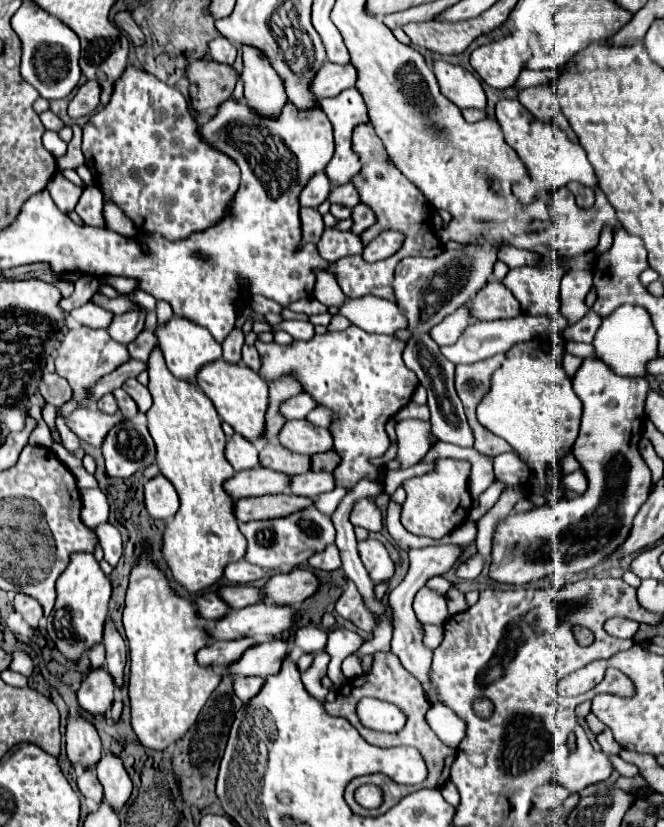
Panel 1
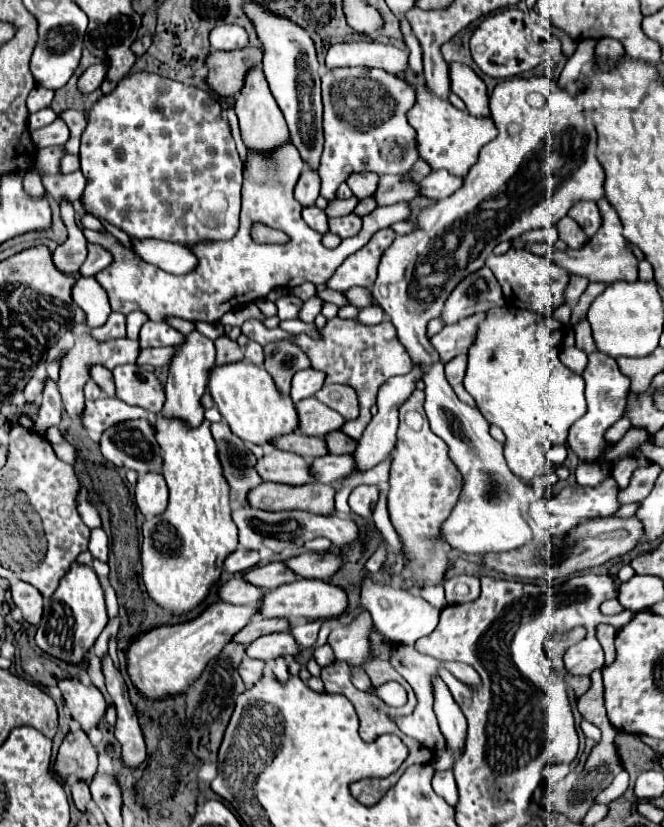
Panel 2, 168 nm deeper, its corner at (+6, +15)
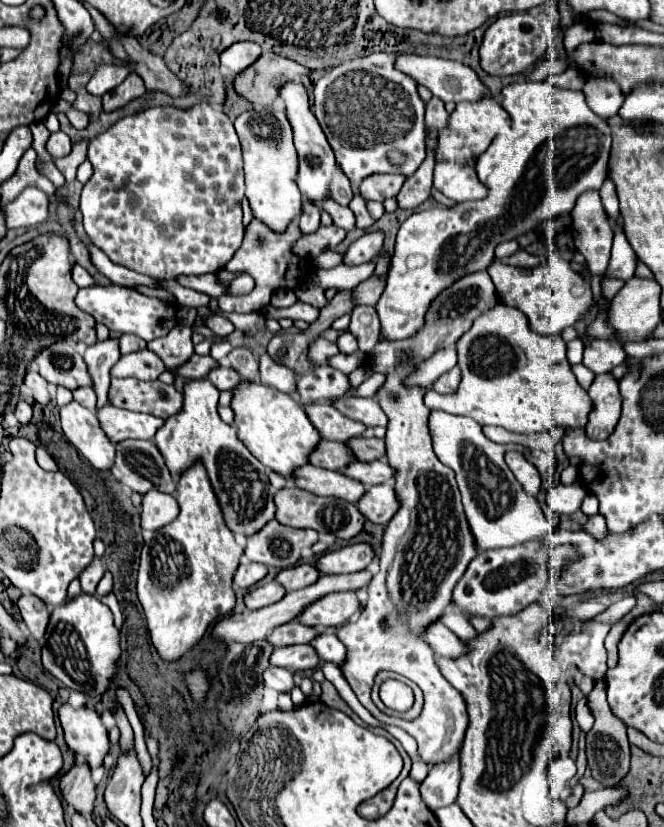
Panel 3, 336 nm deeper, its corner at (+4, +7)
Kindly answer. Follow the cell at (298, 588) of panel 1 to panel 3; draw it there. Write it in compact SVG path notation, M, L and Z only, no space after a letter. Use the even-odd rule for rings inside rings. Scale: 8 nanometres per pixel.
M355 543L341 547L337 551L329 551L319 557L317 567L321 573L355 573L367 569L367 565L375 559L375 551L369 543Z

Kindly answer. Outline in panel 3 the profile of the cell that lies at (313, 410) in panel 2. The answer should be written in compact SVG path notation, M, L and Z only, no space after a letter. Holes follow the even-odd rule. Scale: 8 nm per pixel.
M311 403L311 405L305 405L305 411L307 411L311 423L323 435L323 439L345 443L351 437L359 437L367 431L367 425L363 425L361 421L349 419L347 415L337 411L333 405Z

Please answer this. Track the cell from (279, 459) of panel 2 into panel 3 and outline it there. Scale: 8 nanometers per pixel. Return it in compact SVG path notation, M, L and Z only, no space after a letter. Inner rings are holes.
M303 465L295 471L295 485L315 495L331 495L349 503L357 503L365 495L365 485L343 475L341 471L329 471L315 465Z

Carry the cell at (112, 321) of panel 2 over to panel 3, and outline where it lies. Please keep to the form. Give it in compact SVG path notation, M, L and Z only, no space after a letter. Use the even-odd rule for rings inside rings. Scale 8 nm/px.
M107 339L107 341L97 341L95 345L87 347L85 353L85 363L87 371L93 381L93 389L97 395L97 409L107 403L107 389L111 381L111 367L119 361L119 345L117 339Z

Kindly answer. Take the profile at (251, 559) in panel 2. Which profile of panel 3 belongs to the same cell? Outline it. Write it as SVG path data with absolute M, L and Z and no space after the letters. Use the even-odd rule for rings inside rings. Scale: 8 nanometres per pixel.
M243 561L235 573L235 589L251 589L253 585L257 585L263 577L267 575L267 567L259 565L259 563L251 563L251 561Z

